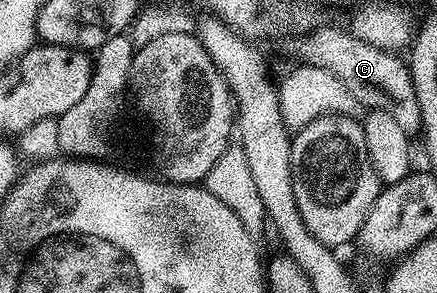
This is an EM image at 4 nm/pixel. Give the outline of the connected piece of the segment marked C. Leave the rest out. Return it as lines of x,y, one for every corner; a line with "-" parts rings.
322,25
311,33
292,38
286,49
292,56
299,57
297,60
301,64
315,65
336,75
359,106
366,105
367,110
379,109
392,115
392,119
396,119
408,134
414,135
421,130
420,103
416,103
410,66
403,58
402,61
398,58
401,56
397,52
372,47
372,43
356,39
356,35
345,28
333,29
330,25

